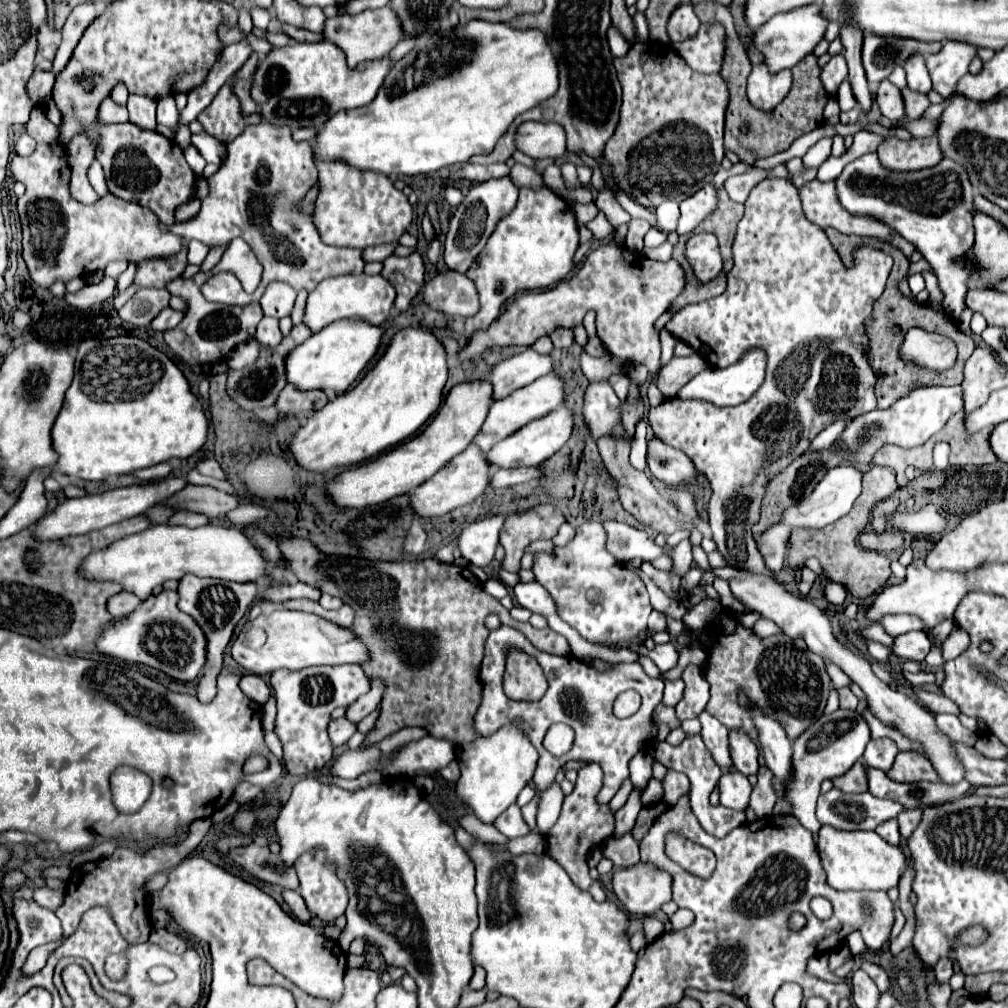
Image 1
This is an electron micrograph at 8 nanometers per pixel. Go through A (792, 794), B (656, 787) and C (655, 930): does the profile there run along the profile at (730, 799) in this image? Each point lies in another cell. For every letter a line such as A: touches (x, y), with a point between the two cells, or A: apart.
A: apart
B: apart
C: apart

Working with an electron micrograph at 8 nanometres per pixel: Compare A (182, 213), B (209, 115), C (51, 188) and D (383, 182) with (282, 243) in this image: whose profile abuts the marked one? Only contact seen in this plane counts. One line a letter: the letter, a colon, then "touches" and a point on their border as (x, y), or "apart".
A: touches (192, 217)
B: touches (243, 130)
C: touches (172, 233)
D: touches (331, 244)

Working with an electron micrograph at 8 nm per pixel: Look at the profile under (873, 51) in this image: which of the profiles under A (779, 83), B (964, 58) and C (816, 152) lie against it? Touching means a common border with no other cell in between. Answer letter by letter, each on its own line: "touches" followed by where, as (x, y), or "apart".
A: apart
B: touches (936, 52)
C: apart

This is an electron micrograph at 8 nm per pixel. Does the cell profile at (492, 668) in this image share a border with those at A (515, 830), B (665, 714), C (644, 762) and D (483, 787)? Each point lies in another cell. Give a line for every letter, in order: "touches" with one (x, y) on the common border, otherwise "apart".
A: touches (524, 819)
B: touches (653, 711)
C: touches (631, 759)
D: touches (527, 739)

